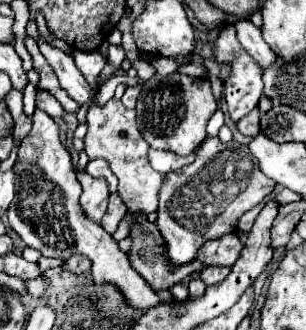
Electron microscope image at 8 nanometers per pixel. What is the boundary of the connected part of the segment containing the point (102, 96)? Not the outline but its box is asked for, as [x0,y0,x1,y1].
[96,74,140,105]

